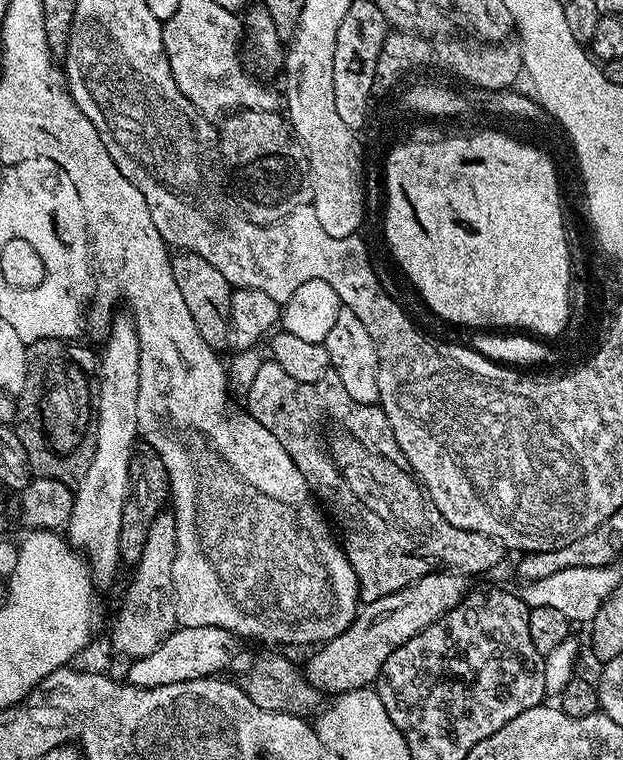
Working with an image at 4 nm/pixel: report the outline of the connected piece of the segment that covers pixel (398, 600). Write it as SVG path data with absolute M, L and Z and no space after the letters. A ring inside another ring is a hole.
M441 570L431 572L416 580L410 586L402 590L394 591L393 594L386 594L383 598L375 599L374 602L363 603L356 613L349 627L340 635L321 645L304 666L304 673L308 681L315 689L322 694L330 693L330 696L337 696L350 690L369 687L373 685L381 672L386 658L398 648L404 645L412 637L416 637L426 626L432 625L440 616L444 616L456 604L459 604L467 595L467 577L454 570Z

